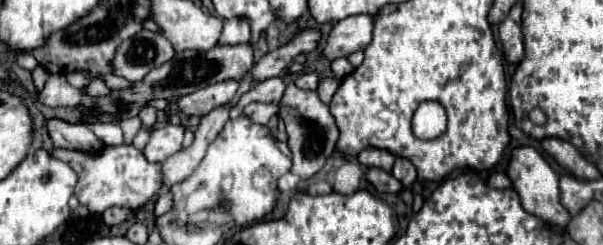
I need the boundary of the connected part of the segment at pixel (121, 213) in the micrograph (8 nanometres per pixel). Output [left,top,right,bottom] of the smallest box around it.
[102,207,134,227]

